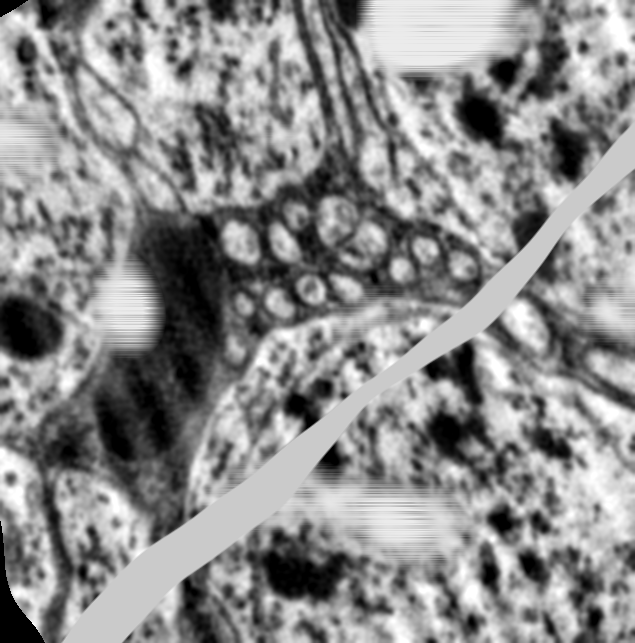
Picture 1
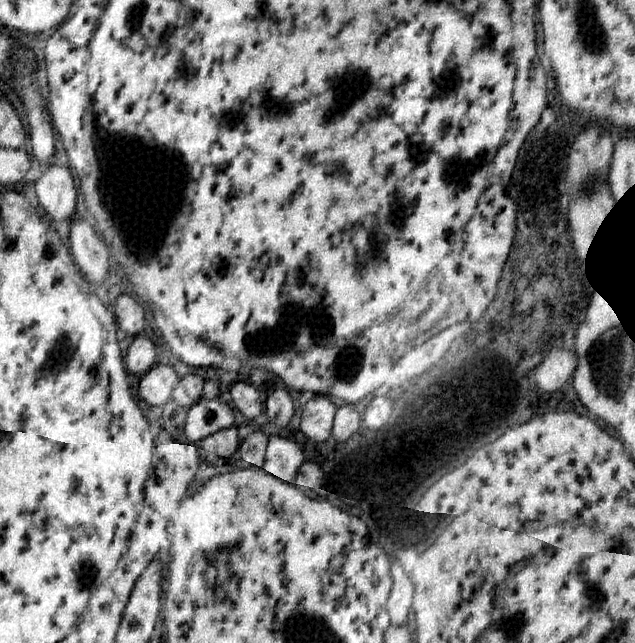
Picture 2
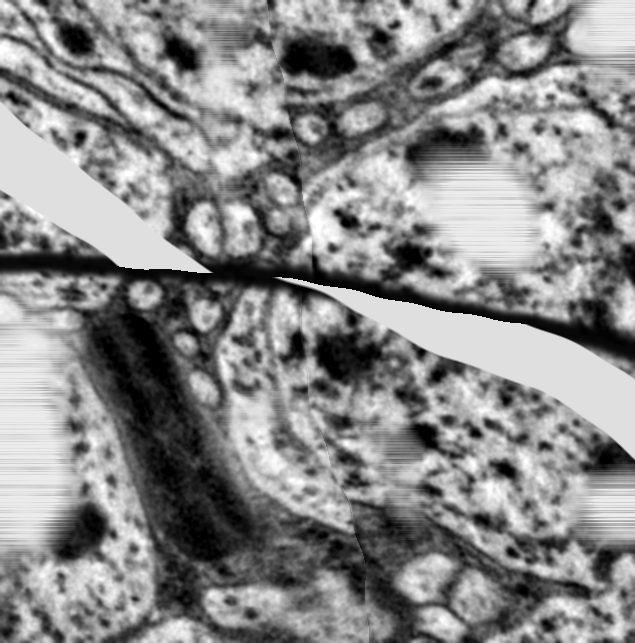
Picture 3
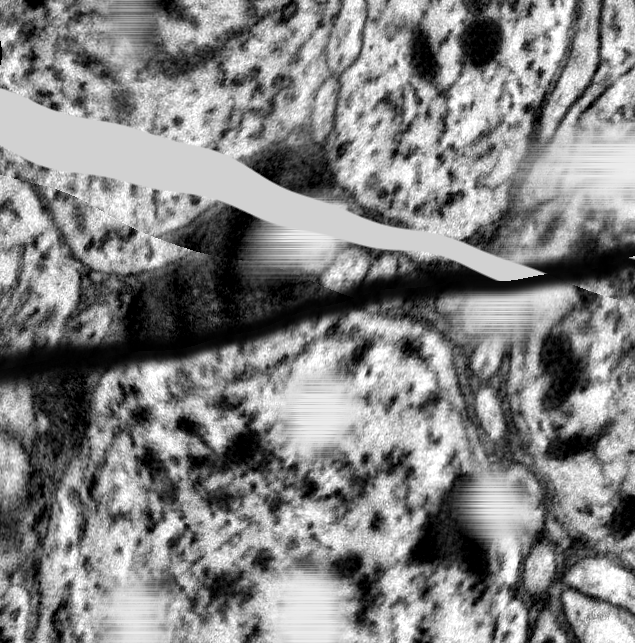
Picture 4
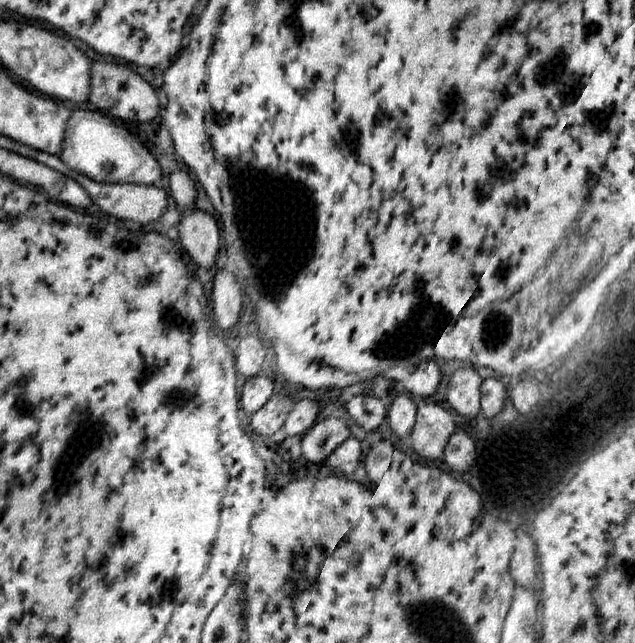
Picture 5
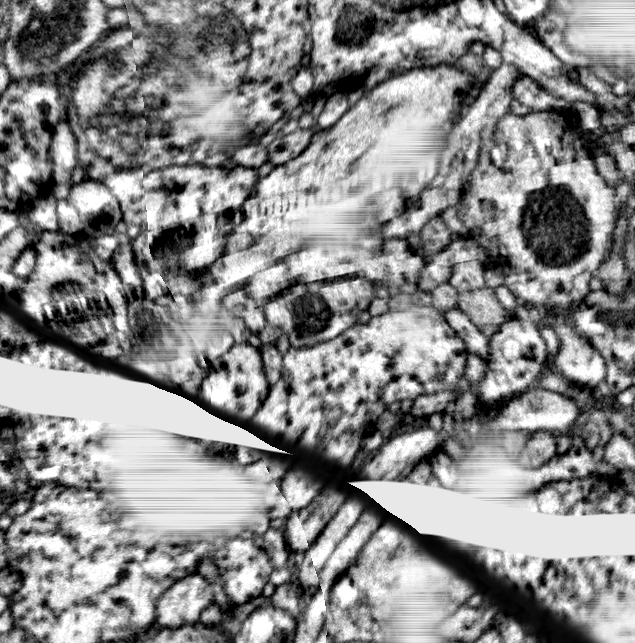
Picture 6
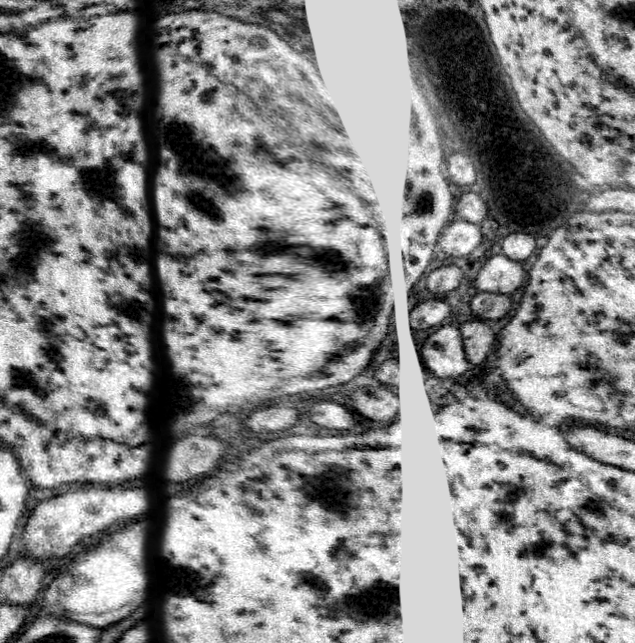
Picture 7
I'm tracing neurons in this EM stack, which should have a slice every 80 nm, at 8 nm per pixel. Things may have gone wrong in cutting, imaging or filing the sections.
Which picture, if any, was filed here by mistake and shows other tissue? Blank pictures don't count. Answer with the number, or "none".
6

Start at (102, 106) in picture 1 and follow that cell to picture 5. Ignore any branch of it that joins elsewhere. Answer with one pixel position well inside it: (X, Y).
(518, 637)

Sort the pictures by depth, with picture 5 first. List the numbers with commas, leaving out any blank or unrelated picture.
5, 2, 7, 4, 3, 1

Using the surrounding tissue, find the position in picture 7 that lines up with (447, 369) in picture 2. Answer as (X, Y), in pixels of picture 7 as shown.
(437, 84)

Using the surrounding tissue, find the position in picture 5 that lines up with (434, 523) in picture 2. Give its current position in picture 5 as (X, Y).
(547, 486)

